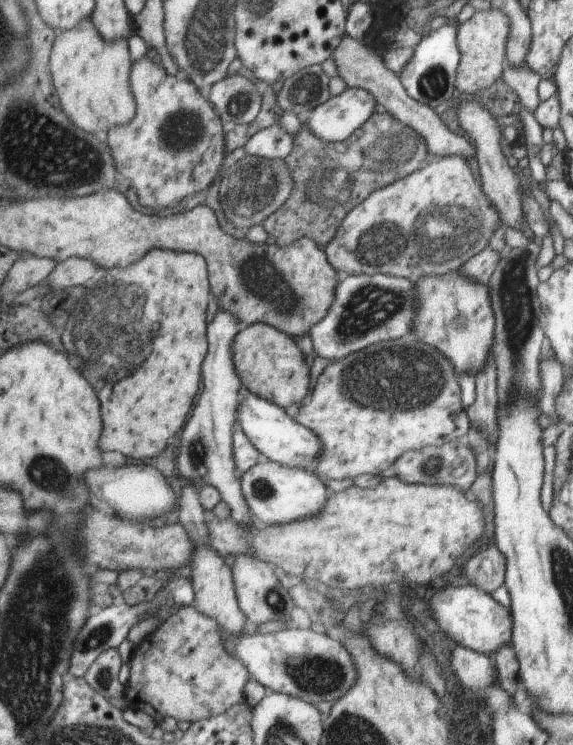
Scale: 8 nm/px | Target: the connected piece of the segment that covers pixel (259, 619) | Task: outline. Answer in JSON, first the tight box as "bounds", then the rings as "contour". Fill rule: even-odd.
{"bounds":[231,556,294,627],"contour":[[[236,556],[233,568],[231,568],[234,580],[234,588],[236,588],[236,596],[238,604],[247,616],[247,623],[251,626],[258,627],[270,621],[289,623],[292,618],[292,610],[294,602],[288,589],[280,584],[281,573],[273,568],[269,563],[254,558],[254,556]],[[284,604],[284,608],[280,606],[272,606]]]}

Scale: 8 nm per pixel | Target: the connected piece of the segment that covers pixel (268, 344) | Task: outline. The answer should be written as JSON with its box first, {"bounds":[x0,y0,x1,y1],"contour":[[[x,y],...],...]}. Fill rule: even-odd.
{"bounds":[233,324,308,406],"contour":[[[270,324],[242,325],[234,339],[233,346],[234,366],[242,384],[256,396],[274,401],[286,406],[294,404],[296,396],[302,396],[308,390],[308,366],[304,366],[302,352],[294,344],[290,335]],[[292,372],[292,382],[280,380]],[[296,372],[296,374],[294,374]]]}

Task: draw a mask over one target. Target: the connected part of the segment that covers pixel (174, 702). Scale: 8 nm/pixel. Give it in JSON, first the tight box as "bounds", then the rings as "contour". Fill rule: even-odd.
{"bounds":[126,606,249,723],"contour":[[[195,606],[174,614],[136,647],[126,690],[127,706],[145,711],[156,722],[176,718],[195,723],[224,714],[238,704],[249,670],[227,649],[223,632]]]}

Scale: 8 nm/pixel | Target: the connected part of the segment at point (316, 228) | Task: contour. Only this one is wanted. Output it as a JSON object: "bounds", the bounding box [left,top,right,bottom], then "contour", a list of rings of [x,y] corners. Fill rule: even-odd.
{"bounds":[262,111,435,247],"contour":[[[376,111],[368,122],[343,142],[326,142],[326,140],[314,136],[302,118],[300,129],[293,141],[294,148],[284,160],[289,166],[289,171],[293,172],[294,196],[290,196],[290,204],[286,204],[286,208],[280,208],[278,212],[274,212],[274,216],[270,216],[262,224],[266,233],[275,236],[277,244],[280,246],[294,244],[306,237],[316,240],[316,244],[322,244],[322,247],[328,246],[338,236],[338,228],[342,226],[346,216],[358,204],[362,204],[366,198],[370,198],[370,195],[378,192],[378,189],[386,188],[386,186],[394,184],[394,181],[410,176],[412,172],[416,172],[423,165],[428,164],[432,157],[435,157],[434,154],[430,154],[425,137],[422,137],[416,129],[402,124],[402,121],[388,111]]]}

